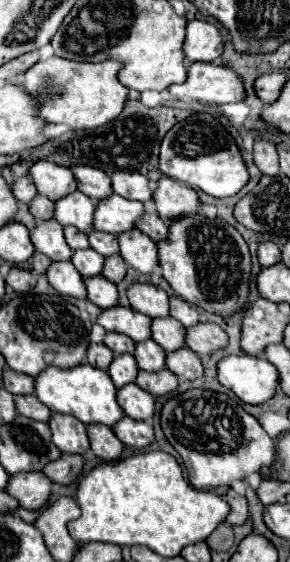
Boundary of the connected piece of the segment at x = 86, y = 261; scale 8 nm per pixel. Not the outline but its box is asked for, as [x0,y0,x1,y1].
[72,248,104,278]

